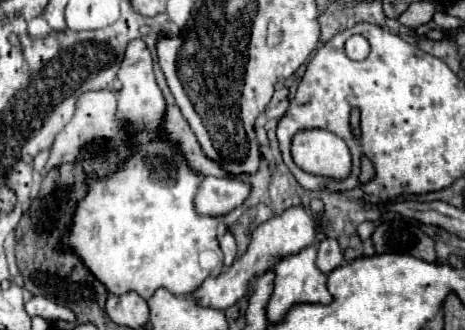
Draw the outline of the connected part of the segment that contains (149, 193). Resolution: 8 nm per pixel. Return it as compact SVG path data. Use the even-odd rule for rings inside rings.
M133 40L127 46L125 58L121 62L119 80L123 88L119 90L119 116L131 124L131 132L135 132L135 152L125 162L121 170L105 180L89 178L89 192L79 202L69 234L63 238L63 246L73 248L75 254L81 256L85 266L99 278L111 294L127 294L137 292L141 298L149 300L157 288L171 290L171 294L191 294L195 292L205 278L217 276L221 272L221 262L213 270L205 270L199 262L201 252L221 252L217 244L217 218L199 216L193 208L193 198L197 186L203 176L195 174L177 152L173 144L165 140L165 136L157 134L157 126L165 114L165 98L153 76L153 58L143 40Z

